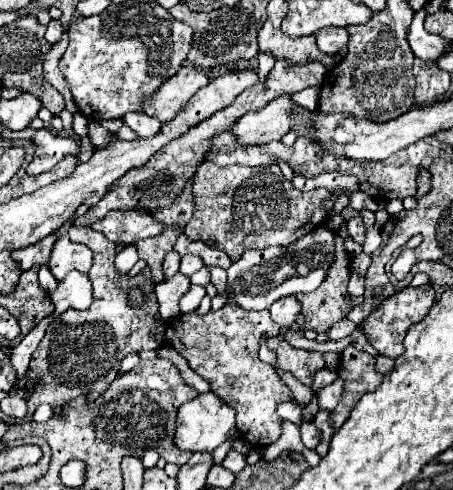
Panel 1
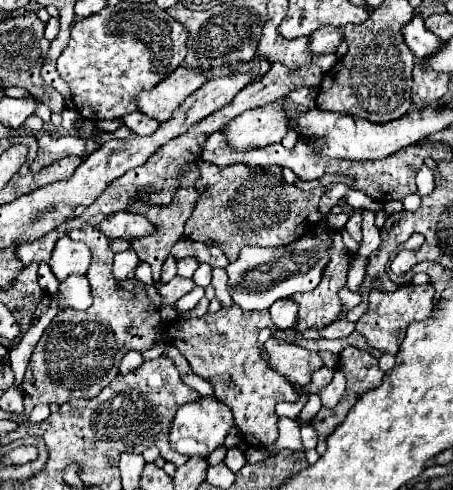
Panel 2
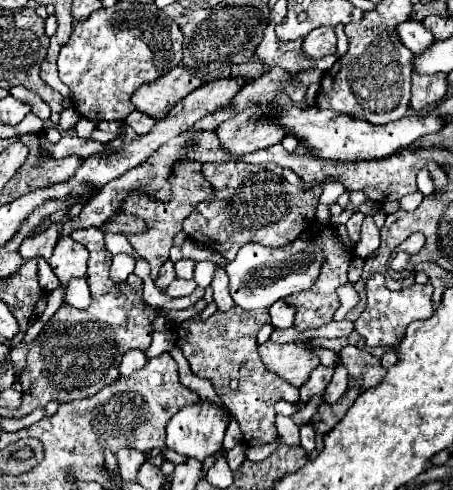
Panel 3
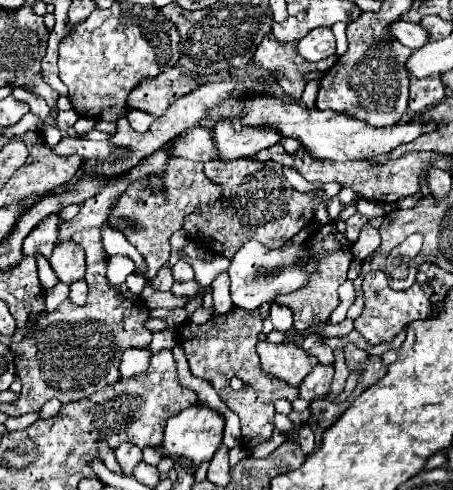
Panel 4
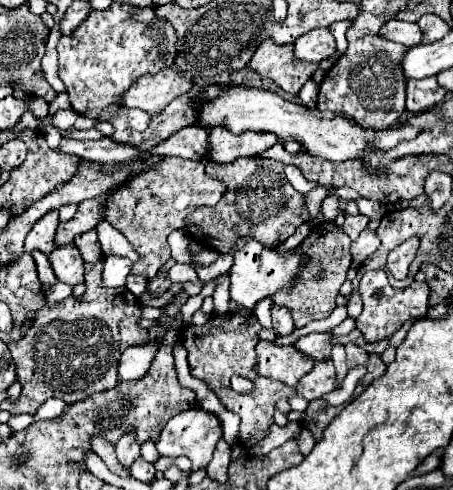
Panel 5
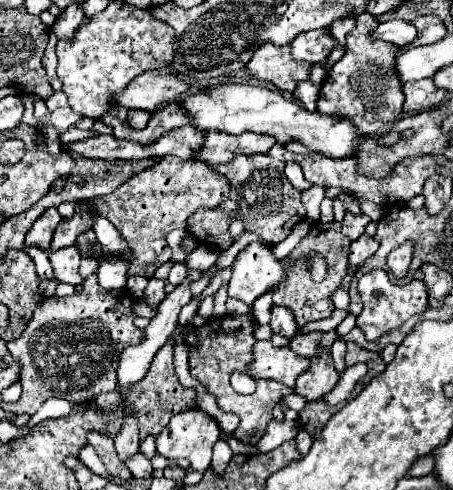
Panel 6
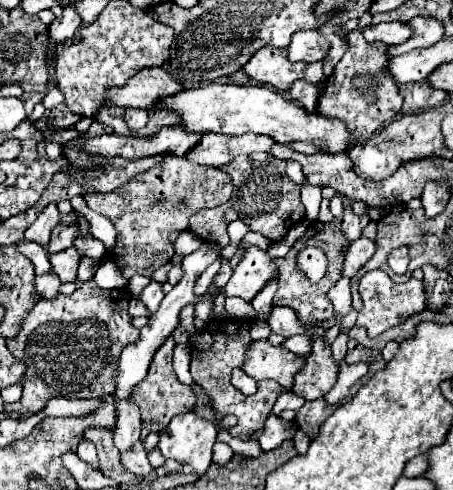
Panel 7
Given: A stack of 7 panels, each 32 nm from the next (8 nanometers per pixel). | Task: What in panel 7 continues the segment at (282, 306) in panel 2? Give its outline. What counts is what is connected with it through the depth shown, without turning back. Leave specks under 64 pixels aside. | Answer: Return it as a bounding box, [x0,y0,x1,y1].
[270,306,312,336]

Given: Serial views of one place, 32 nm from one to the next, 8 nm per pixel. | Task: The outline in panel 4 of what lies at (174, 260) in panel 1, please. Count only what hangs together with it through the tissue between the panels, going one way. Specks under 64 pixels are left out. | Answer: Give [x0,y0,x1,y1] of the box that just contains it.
[152,264,172,290]

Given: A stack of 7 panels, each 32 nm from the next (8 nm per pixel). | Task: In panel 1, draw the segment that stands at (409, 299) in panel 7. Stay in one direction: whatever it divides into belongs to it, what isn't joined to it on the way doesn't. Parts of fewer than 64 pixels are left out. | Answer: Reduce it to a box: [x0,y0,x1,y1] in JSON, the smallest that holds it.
[360,284,434,358]

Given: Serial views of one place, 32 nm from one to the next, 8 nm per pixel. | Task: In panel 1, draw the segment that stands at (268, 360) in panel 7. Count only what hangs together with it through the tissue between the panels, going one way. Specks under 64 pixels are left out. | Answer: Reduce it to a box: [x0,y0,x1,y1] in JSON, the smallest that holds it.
[266,338,326,384]

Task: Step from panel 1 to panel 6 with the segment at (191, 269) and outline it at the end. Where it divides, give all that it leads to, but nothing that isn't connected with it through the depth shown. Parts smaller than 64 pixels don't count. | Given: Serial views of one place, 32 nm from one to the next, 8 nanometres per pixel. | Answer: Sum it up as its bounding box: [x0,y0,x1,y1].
[168,262,188,286]

